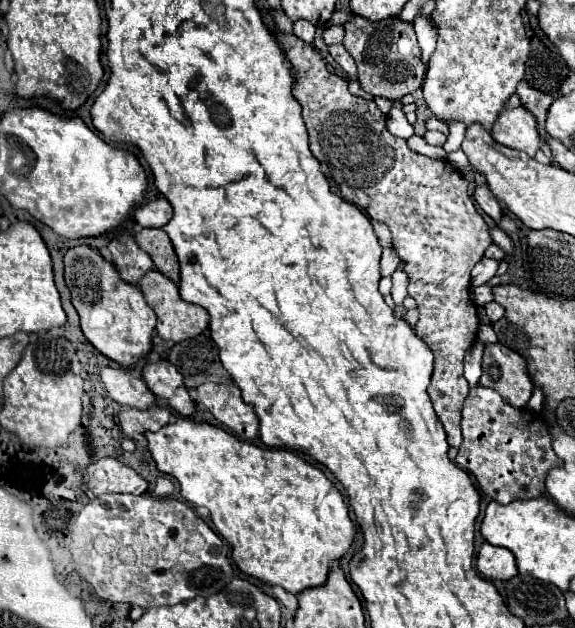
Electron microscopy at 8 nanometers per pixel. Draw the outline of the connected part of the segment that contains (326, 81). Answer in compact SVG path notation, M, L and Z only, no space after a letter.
M278 31L278 45L284 49L286 57L290 59L296 71L294 97L302 105L302 117L310 133L310 149L316 153L318 161L326 159L328 173L338 183L342 197L362 207L370 219L384 223L392 233L392 247L402 259L404 271L410 277L408 295L414 297L420 311L420 319L414 331L434 353L434 373L428 393L448 433L450 447L460 447L462 443L460 411L468 395L468 381L464 379L462 361L466 351L476 343L476 333L480 327L478 309L470 299L470 271L478 263L478 259L482 259L486 247L492 243L488 235L490 227L478 215L474 201L468 195L468 181L456 171L456 167L450 161L420 155L408 147L406 139L394 137L386 129L386 115L380 113L376 103L352 95L348 91L348 83L324 67L322 55L312 45L304 43L294 35L284 35L282 31Z

